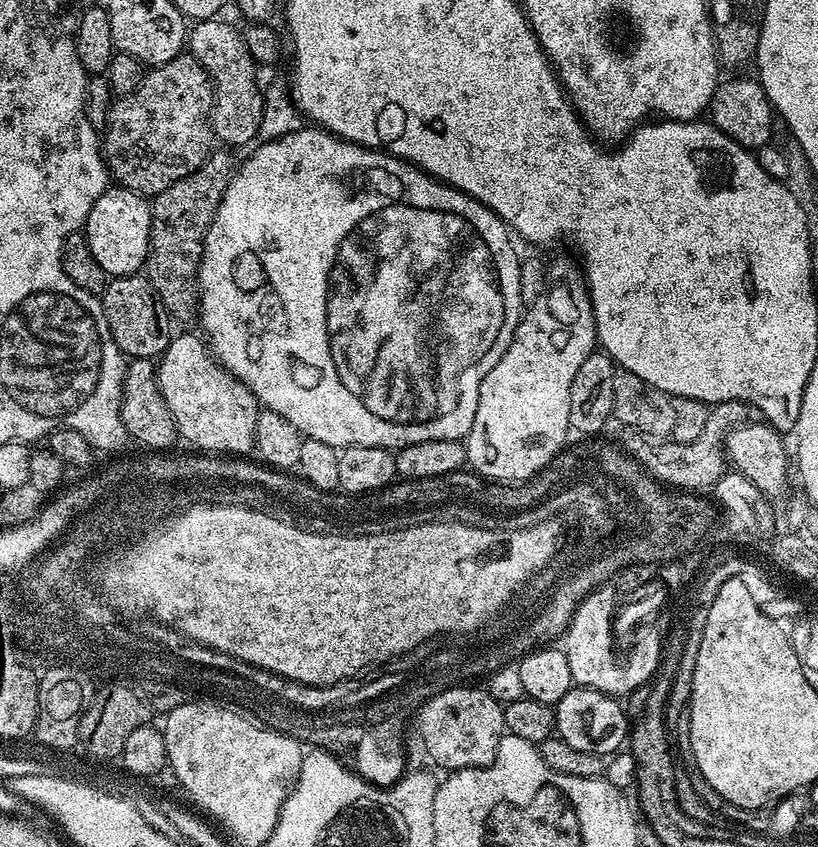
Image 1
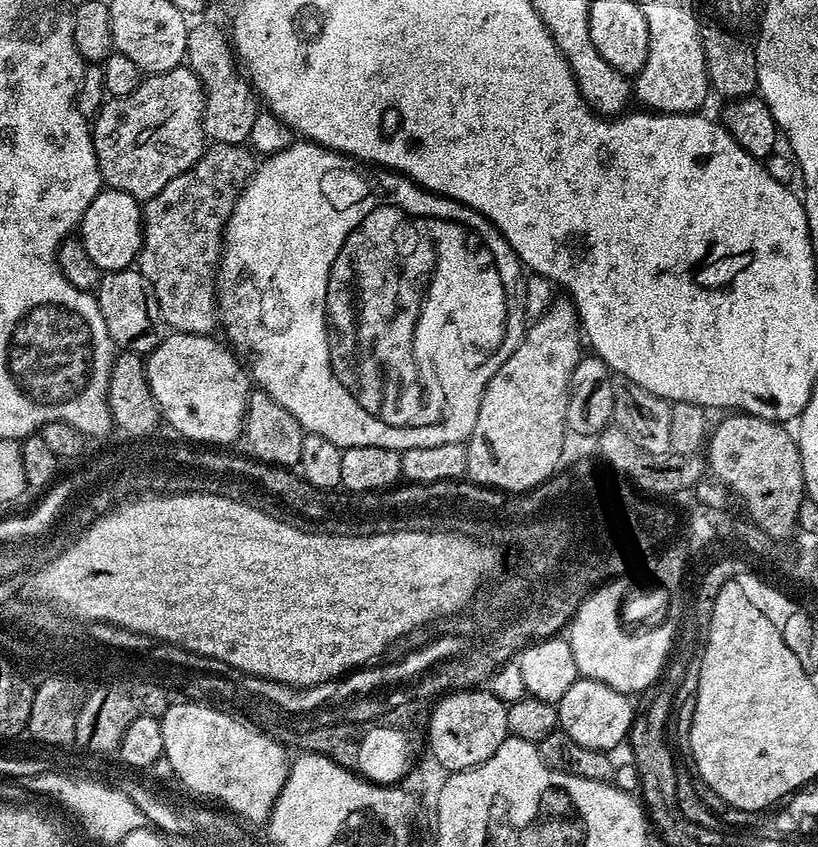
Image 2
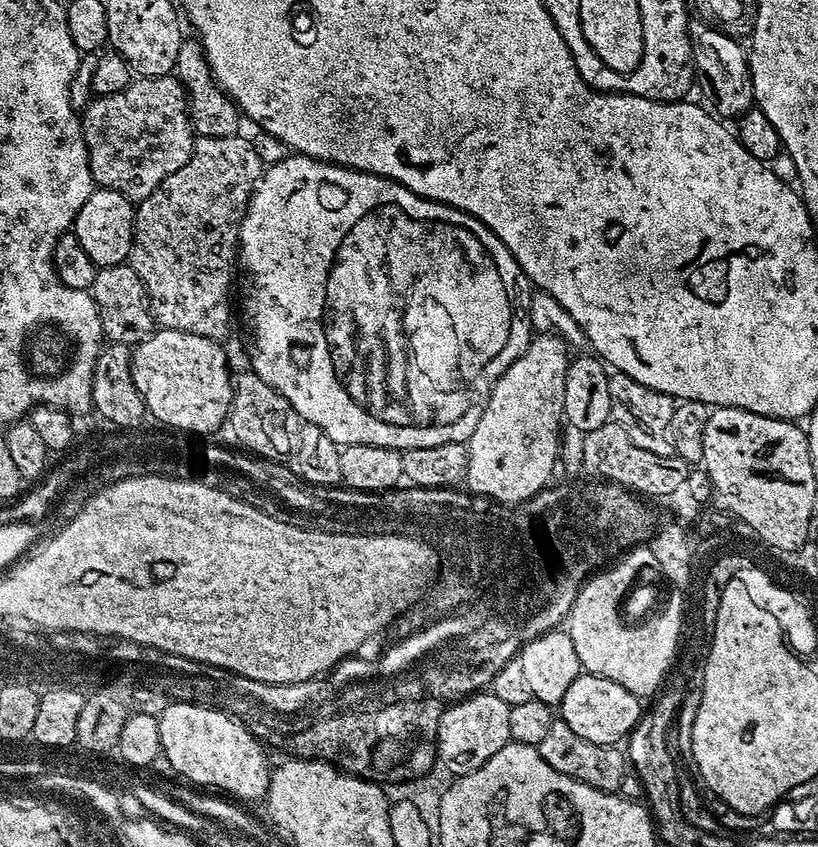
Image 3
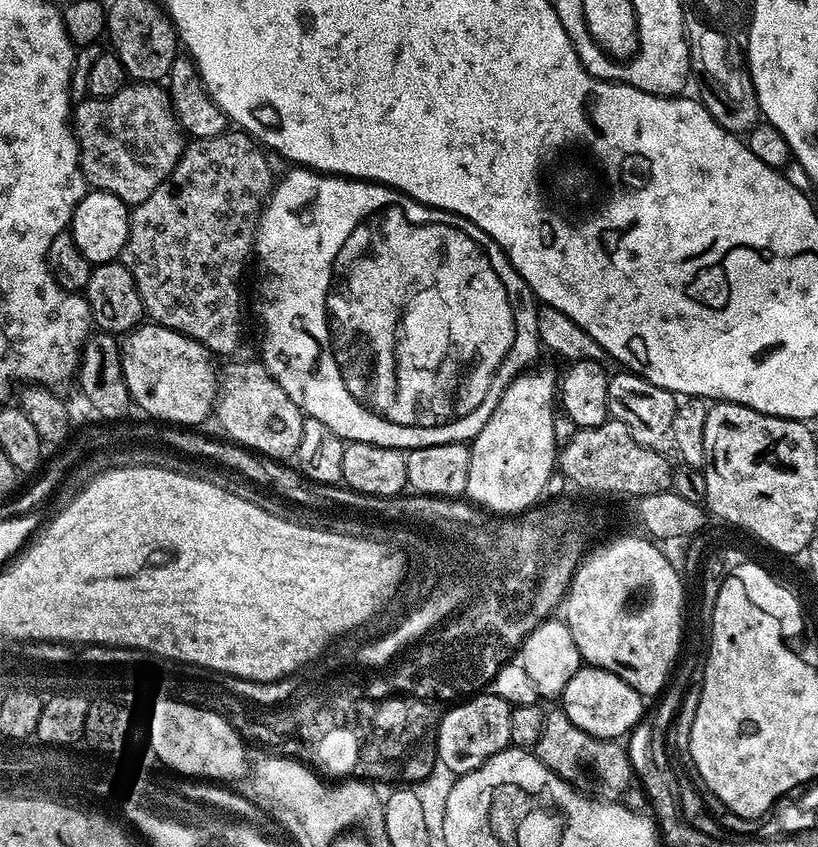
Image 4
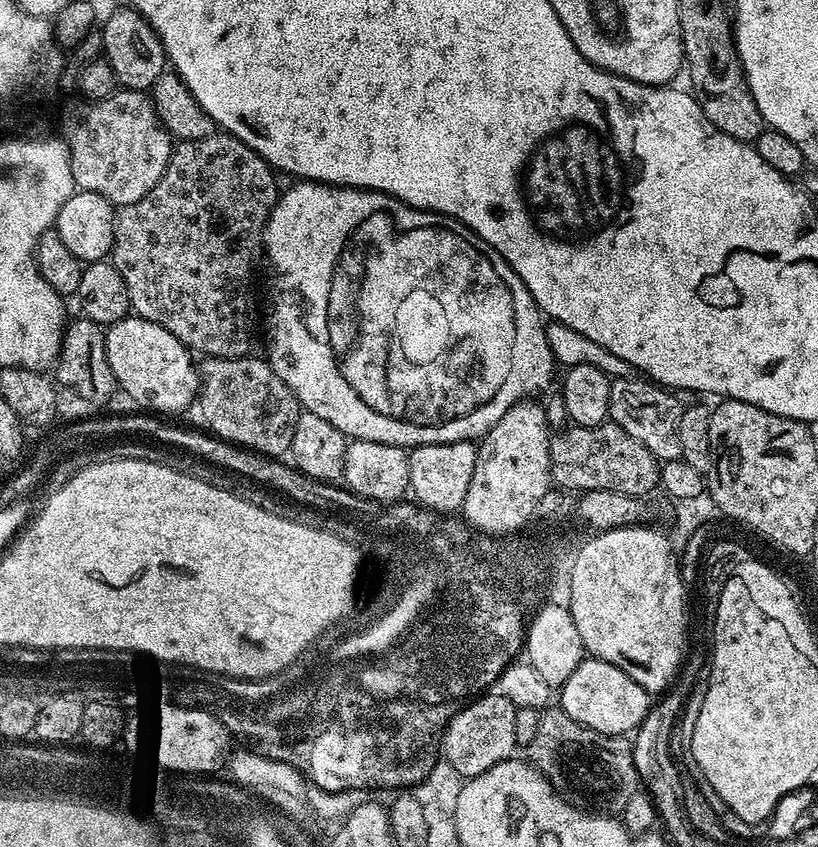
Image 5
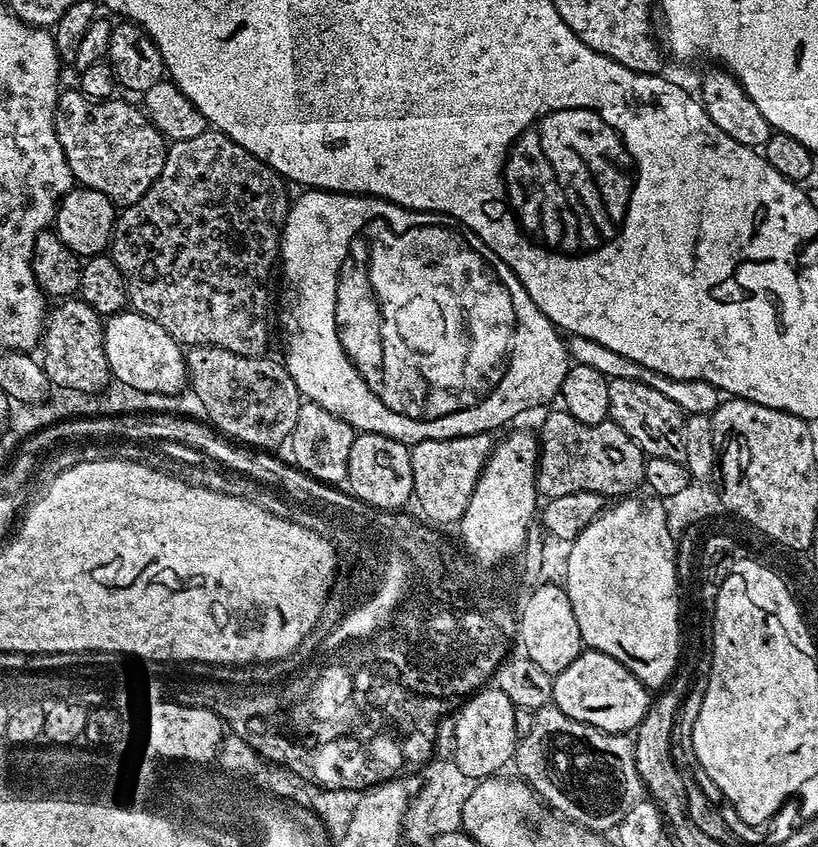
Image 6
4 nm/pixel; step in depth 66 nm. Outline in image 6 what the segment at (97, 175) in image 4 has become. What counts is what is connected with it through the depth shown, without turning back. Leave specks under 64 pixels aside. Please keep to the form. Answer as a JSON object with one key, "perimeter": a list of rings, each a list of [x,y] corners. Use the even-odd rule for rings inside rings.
{"perimeter":[[[79,90],[61,91],[54,130],[77,185],[106,194],[117,206],[138,202],[162,174],[166,141],[139,107],[121,98],[86,100]]]}

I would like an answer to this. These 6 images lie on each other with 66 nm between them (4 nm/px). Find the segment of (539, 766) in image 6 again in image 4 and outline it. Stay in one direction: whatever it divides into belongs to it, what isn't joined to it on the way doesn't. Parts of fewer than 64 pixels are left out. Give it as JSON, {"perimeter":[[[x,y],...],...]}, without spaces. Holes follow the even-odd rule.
{"perimeter":[[[562,710],[549,711],[545,715],[542,738],[538,738],[534,751],[547,768],[558,774],[558,778],[586,796],[616,802],[633,787],[634,773],[627,747],[616,740],[603,740],[586,734],[586,730],[578,730]]]}

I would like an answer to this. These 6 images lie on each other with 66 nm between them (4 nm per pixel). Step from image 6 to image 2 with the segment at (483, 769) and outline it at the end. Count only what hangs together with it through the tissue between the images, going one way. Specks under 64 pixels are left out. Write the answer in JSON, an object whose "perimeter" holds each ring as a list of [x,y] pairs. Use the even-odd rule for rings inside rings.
{"perimeter":[[[487,690],[451,691],[441,695],[428,719],[427,751],[449,773],[478,766],[508,739],[507,713],[508,705],[494,698],[494,694]]]}

